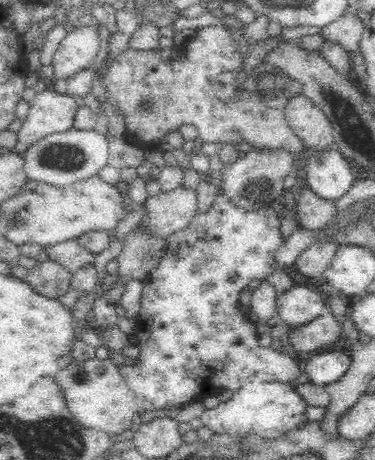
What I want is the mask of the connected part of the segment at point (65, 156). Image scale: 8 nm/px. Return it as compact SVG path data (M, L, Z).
M71 128L62 133L46 136L32 144L21 157L23 172L28 180L43 181L64 188L93 177L107 165L108 156L108 136L93 130Z

